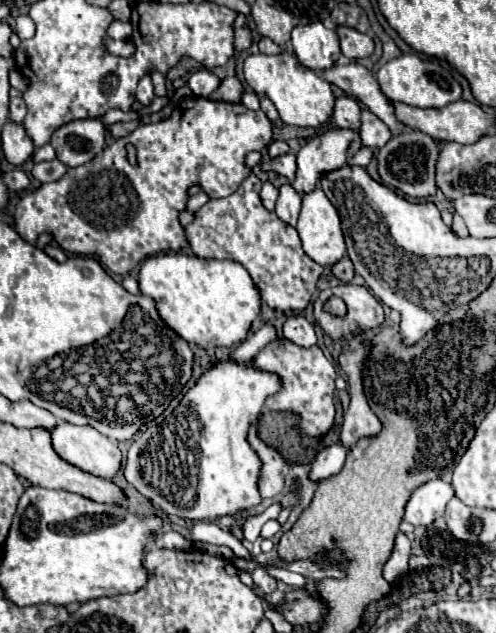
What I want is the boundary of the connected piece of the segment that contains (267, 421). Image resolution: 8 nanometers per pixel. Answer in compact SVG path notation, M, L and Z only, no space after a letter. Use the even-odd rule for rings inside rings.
M262 412L258 418L258 438L268 446L276 448L288 464L308 464L316 456L318 450L328 446L328 438L310 440L304 434L296 434L290 424L296 422L292 414L286 412Z

